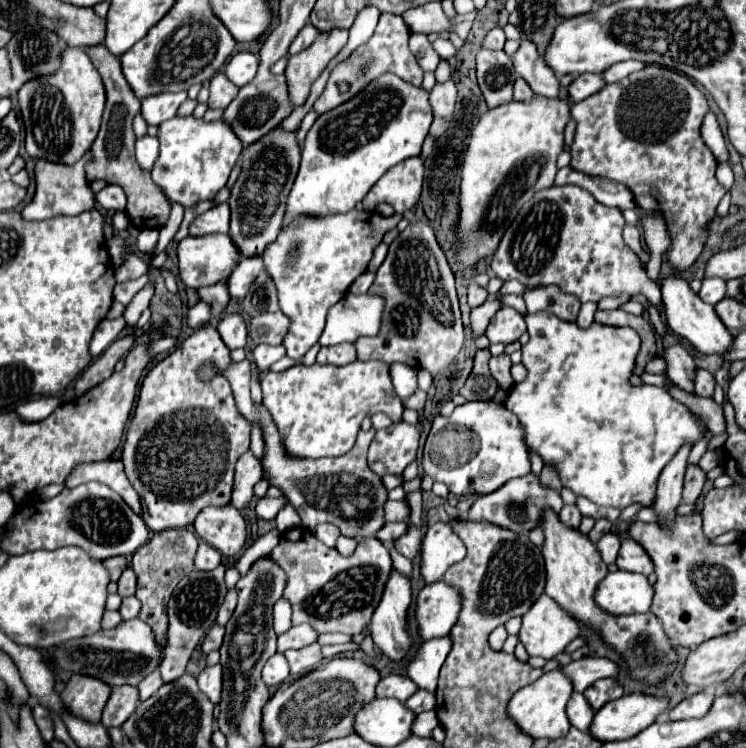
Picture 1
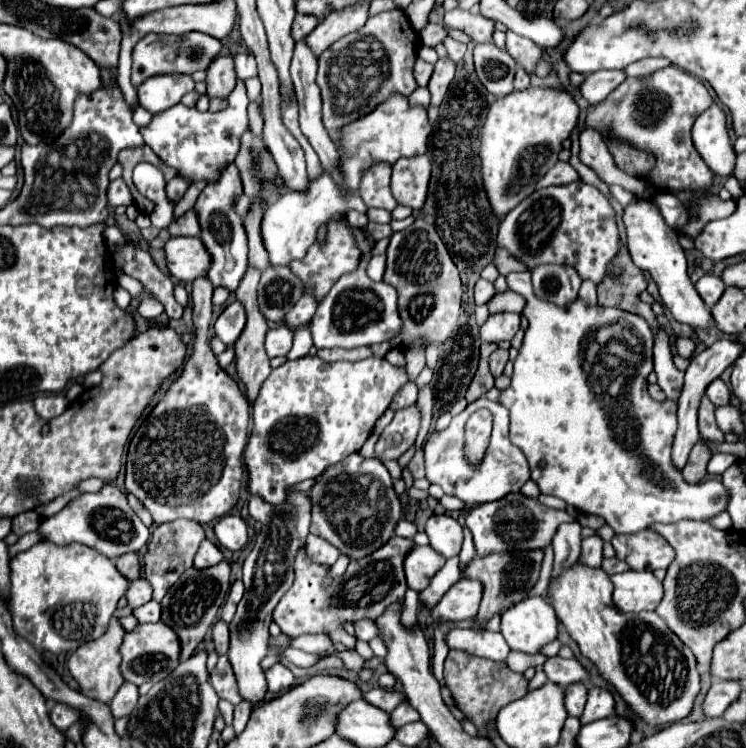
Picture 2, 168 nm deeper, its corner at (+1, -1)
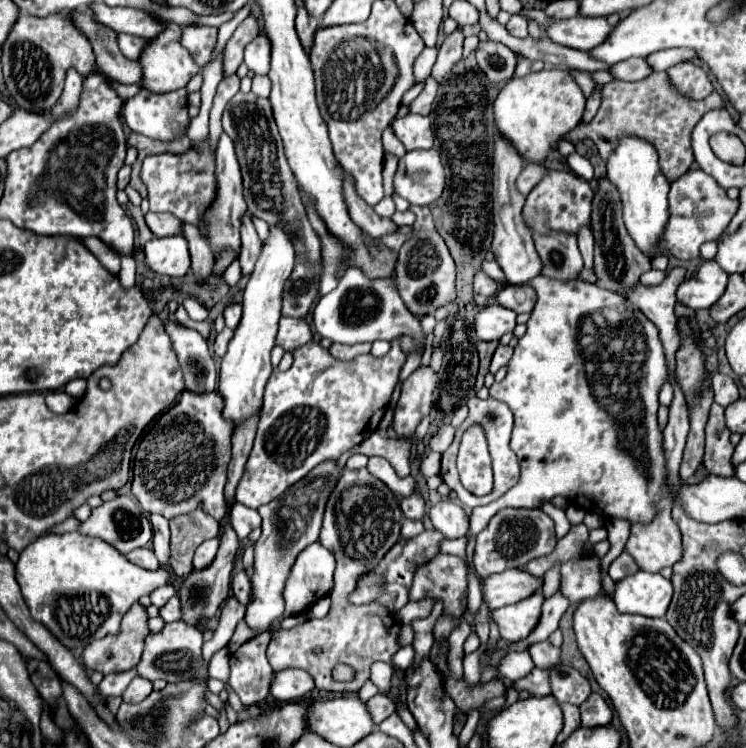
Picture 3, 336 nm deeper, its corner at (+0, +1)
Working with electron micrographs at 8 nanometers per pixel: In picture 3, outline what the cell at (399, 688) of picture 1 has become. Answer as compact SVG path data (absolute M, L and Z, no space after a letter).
M378 693L378 695L374 695L374 697L366 703L366 709L368 709L370 717L372 717L374 727L378 727L386 717L390 717L390 715L396 711L396 705L394 705L394 701L392 701L388 695Z

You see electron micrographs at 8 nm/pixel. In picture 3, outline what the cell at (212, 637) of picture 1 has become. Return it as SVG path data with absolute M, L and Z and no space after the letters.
M242 621L242 623L238 623L238 629L234 631L234 637L230 639L230 645L228 645L228 649L230 649L230 653L234 653L234 649L238 649L242 643L246 643L246 641L250 641L252 639L252 629L250 627L246 627L246 623Z

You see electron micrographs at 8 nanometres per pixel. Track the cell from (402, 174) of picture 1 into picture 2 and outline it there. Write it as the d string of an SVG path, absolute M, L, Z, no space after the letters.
M419 155L413 159L399 159L393 165L391 177L391 193L399 205L407 205L411 209L421 209L427 195L431 175L431 163L427 155Z

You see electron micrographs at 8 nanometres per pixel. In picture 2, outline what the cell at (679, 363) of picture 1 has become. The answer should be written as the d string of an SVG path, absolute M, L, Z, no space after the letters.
M703 395L701 405L699 405L699 413L697 413L699 415L699 433L711 441L723 441L723 433L719 431L719 427L715 423L713 409L715 409L715 405Z

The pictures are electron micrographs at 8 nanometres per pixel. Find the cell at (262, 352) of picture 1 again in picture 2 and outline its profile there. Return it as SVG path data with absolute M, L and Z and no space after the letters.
M271 327L267 331L267 339L265 339L265 351L269 355L269 359L277 357L277 355L287 355L291 349L291 339L293 339L293 331L289 331L287 327Z

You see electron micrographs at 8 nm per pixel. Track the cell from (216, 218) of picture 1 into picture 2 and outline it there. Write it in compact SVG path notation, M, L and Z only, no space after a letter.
M189 209L183 217L173 221L167 229L173 237L177 235L189 235L189 237L199 237L201 235L201 225L199 225L199 215L195 209Z

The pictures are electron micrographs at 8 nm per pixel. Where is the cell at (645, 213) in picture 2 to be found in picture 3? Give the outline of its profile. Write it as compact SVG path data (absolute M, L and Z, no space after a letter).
M624 135L620 137L616 149L610 153L606 161L606 171L610 181L620 191L622 205L624 205L624 223L632 239L636 241L638 249L642 253L648 253L648 257L660 253L658 241L662 235L662 229L668 221L668 179L664 177L660 165L658 165L658 153L650 141L642 141L642 137Z

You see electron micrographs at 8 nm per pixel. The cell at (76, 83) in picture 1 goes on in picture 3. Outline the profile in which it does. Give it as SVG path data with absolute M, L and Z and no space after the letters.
M20 13L18 25L10 31L6 45L2 47L2 67L8 91L16 105L46 111L58 101L64 77L70 67L76 67L78 73L88 77L94 69L94 53L88 37L78 29L72 17L66 13L56 13L50 17L30 17L28 13Z

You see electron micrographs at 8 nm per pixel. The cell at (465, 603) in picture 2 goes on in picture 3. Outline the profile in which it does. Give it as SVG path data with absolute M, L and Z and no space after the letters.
M506 569L504 573L488 577L482 589L490 609L498 609L502 605L528 599L530 595L540 591L542 585L544 585L544 577L530 575L528 571L522 569Z

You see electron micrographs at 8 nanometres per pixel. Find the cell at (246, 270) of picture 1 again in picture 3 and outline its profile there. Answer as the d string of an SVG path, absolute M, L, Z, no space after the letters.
M230 303L224 311L224 317L226 317L226 327L230 329L236 329L240 317L242 317L242 305L240 303Z

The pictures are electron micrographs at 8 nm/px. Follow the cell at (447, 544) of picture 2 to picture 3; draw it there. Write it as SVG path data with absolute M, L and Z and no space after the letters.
M450 499L436 503L428 515L434 527L448 539L458 539L468 533L468 513Z

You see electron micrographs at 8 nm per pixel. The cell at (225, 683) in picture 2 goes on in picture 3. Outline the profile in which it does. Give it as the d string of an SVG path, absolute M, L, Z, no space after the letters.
M264 631L230 655L230 687L238 693L244 707L260 703L270 695L274 669L266 657L268 643L270 633Z

